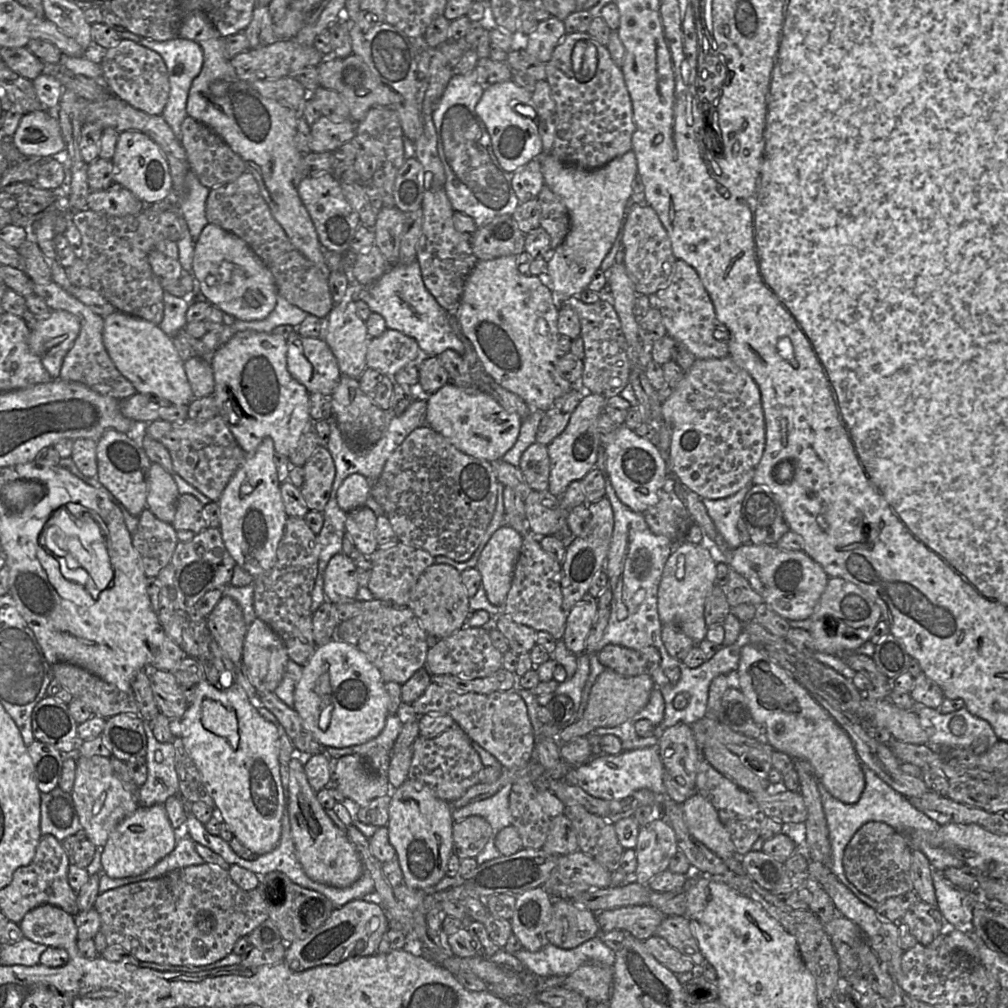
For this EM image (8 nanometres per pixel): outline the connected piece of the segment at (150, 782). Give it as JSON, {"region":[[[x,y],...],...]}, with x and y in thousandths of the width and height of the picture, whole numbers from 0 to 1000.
{"region":[[[142,714],[146,730],[146,774],[138,781],[135,793],[137,799],[149,801],[163,798],[173,789],[179,789],[177,770],[174,762],[174,742],[171,736],[158,736],[148,715]]]}

